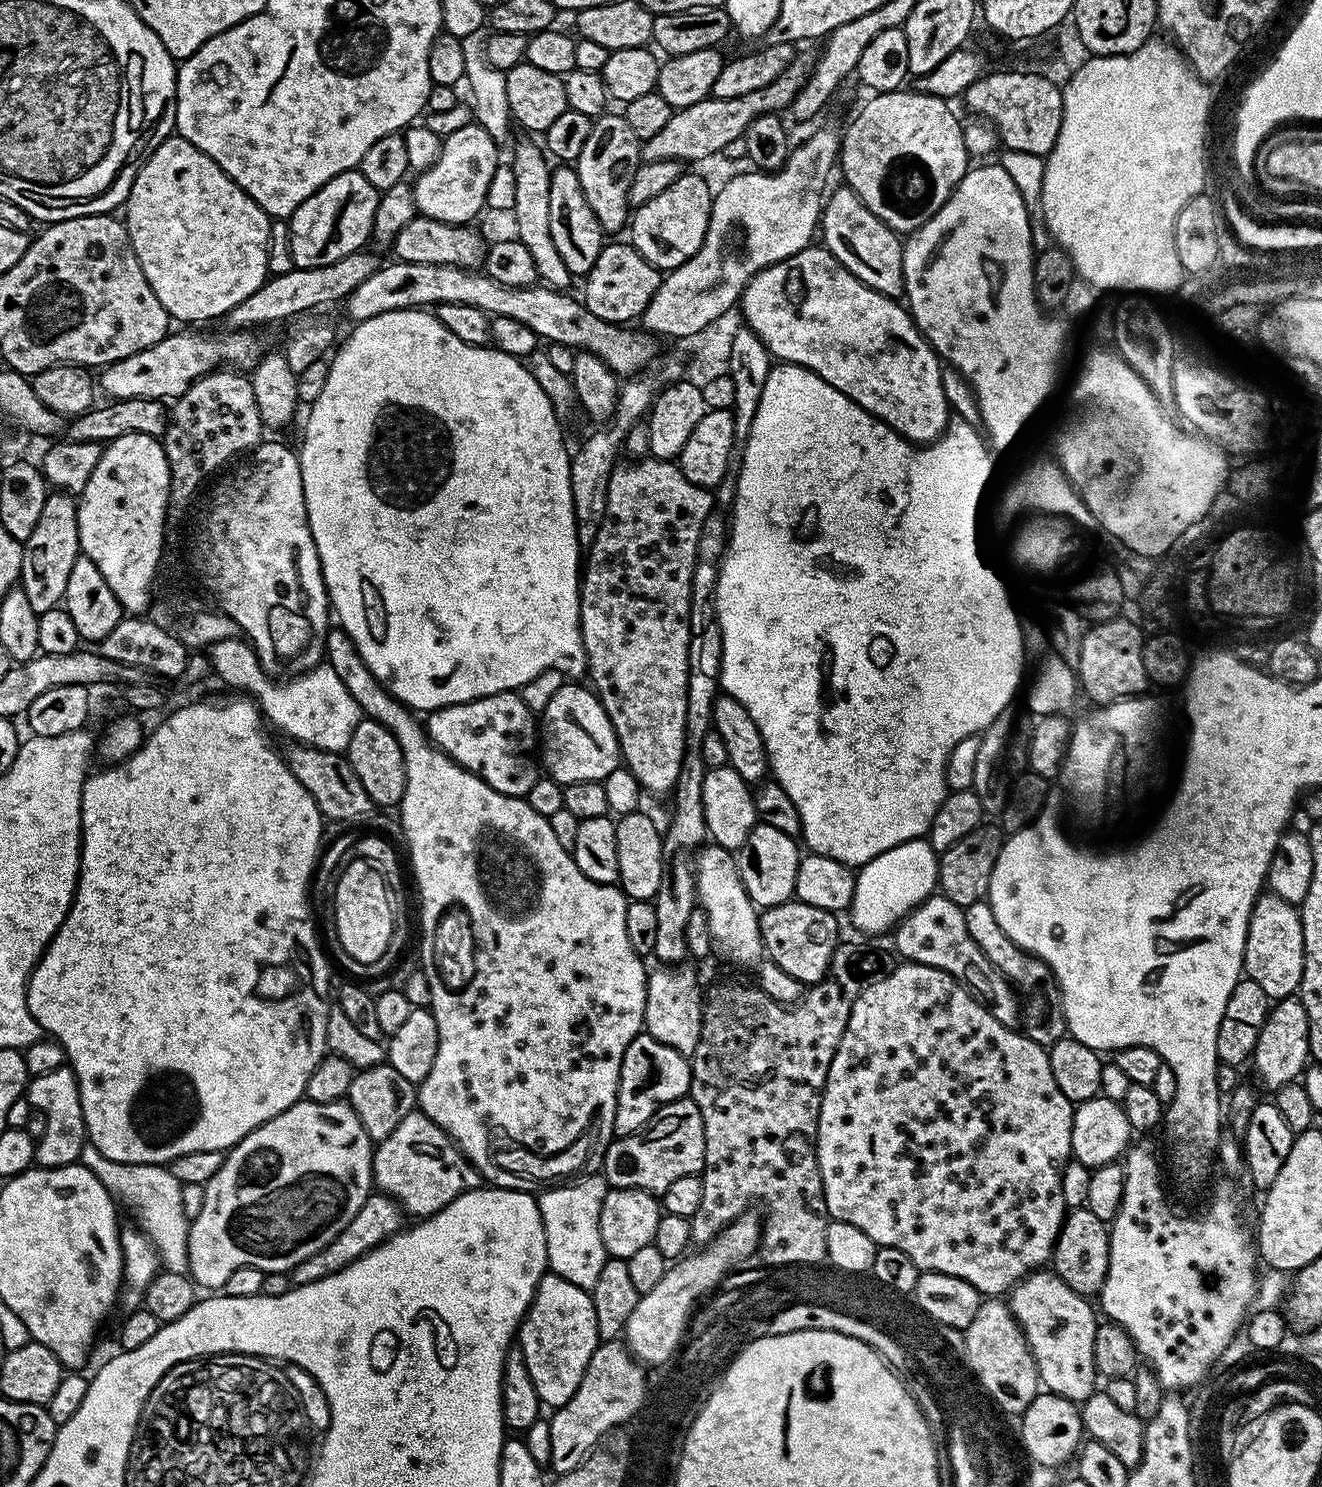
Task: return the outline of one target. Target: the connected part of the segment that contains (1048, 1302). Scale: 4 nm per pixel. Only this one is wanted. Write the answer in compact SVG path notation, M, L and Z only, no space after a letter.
M1051 1270L1031 1272L1018 1281L1010 1293L1012 1316L1019 1322L1026 1342L1032 1347L1041 1385L1047 1391L1077 1402L1088 1400L1098 1388L1094 1362L1094 1334L1098 1319L1094 1308L1092 1313L1088 1304L1091 1303L1070 1290L1070 1286L1066 1286L1066 1282Z

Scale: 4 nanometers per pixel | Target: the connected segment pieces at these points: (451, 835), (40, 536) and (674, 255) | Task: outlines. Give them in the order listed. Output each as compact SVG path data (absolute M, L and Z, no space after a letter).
M343 630L329 631L326 642L324 643L324 651L326 653L326 662L334 670L334 674L338 674L338 678L342 678L342 686L346 686L346 690L350 690L350 694L354 698L354 702L358 702L361 713L369 720L377 720L382 726L386 726L394 734L394 738L398 742L398 746L402 750L402 758L404 759L404 769L406 770L406 790L402 802L398 806L398 813L400 812L400 824L404 827L404 840L408 843L408 852L412 855L412 872L416 875L416 884L420 887L420 910L418 910L418 920L428 920L428 924L432 924L432 920L437 920L439 916L445 915L449 910L459 909L464 916L469 916L472 919L472 924L476 924L476 944L480 944L480 976L476 976L476 984L472 984L472 988L468 988L468 992L464 992L464 996L448 996L448 992L444 992L444 988L440 988L440 984L436 984L436 980L432 980L429 984L430 990L430 1010L434 1014L434 1018L438 1022L438 1054L434 1054L434 1066L430 1066L430 1074L426 1074L426 1078L421 1084L418 1085L418 1108L419 1111L426 1114L426 1118L430 1118L443 1132L448 1133L449 1136L455 1140L456 1145L460 1148L460 1153L463 1154L470 1163L480 1171L481 1177L489 1185L497 1188L507 1188L509 1190L518 1184L518 1180L500 1174L498 1172L498 1162L502 1156L502 1148L506 1148L504 1140L508 1140L510 1150L519 1148L527 1155L537 1156L546 1161L551 1161L552 1156L556 1156L559 1152L564 1152L572 1143L579 1141L584 1135L586 1125L589 1120L592 1120L594 1114L603 1114L603 1120L611 1119L616 1116L616 1095L618 1094L618 1082L620 1081L620 1067L622 1066L622 1058L626 1054L626 1046L630 1046L630 1042L635 1036L641 1035L644 1027L644 1007L646 1006L646 994L648 993L648 978L650 975L649 969L644 969L645 961L634 950L634 946L630 946L630 938L626 933L626 910L628 909L629 899L624 895L623 891L616 884L599 884L590 878L586 878L586 874L582 874L582 870L578 870L578 866L572 861L571 851L562 846L558 846L558 838L554 838L554 830L550 826L547 816L538 814L534 810L530 810L527 799L518 796L507 796L498 790L494 790L487 784L481 776L476 775L474 772L467 772L465 768L455 762L441 752L426 735L426 728L423 723L420 724L415 720L417 717L413 715L409 709L405 708L399 700L396 700L388 693L387 688L384 687L380 681L374 678L374 674L366 666L366 662L362 662L362 658L358 654L356 647L352 645L352 640L346 635Z
M59 490L49 491L46 502L42 506L42 514L38 517L38 526L34 526L34 534L23 541L24 561L20 571L19 587L23 588L31 608L38 614L57 607L66 594L66 582L70 582L70 570L74 570L74 562L81 556L80 539L78 538L78 503L75 495Z
M685 174L680 176L650 202L639 205L631 213L630 243L637 252L643 254L649 262L661 270L671 270L682 266L698 251L704 241L704 235L712 213L714 192L700 176Z

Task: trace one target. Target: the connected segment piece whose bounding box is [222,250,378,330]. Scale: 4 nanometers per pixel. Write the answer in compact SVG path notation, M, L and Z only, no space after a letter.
M361 250L354 254L346 254L346 258L338 258L338 262L330 262L327 266L313 268L292 267L286 274L269 275L264 284L250 298L242 298L238 306L234 306L224 317L222 324L228 330L254 330L258 324L276 324L279 320L288 320L291 316L300 316L303 312L312 312L315 308L324 308L327 304L347 301L349 294L362 286L370 274L374 274L378 260Z

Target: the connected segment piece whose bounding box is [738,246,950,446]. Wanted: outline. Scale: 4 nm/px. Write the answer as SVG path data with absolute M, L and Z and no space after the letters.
M809 246L803 248L798 254L786 258L782 262L774 262L769 268L764 268L758 273L750 283L744 287L744 294L738 301L739 311L744 311L743 323L757 336L758 339L766 346L769 357L785 364L797 364L803 368L809 368L811 372L817 372L830 386L842 390L846 398L853 400L857 406L867 410L870 415L881 420L882 423L890 425L899 436L905 440L917 445L923 446L930 444L934 440L941 439L950 413L950 407L947 402L946 394L943 393L942 378L940 371L942 361L932 345L925 340L916 323L903 303L897 302L888 296L879 293L878 290L871 289L870 286L862 283L831 255L824 246Z

